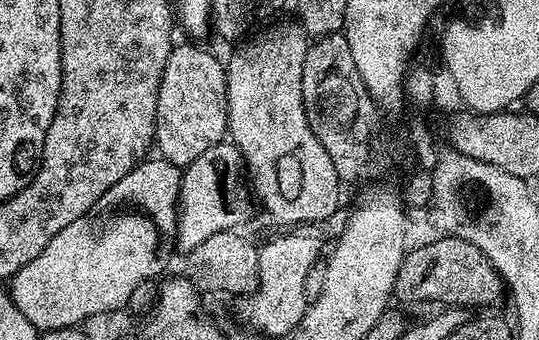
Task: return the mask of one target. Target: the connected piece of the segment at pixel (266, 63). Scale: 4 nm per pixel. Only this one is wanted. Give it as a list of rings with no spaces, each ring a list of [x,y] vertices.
[[[280,22],[278,24],[271,23],[263,27],[256,36],[251,35],[244,41],[241,41],[239,46],[232,54],[230,60],[225,63],[226,82],[227,82],[227,104],[228,104],[228,134],[237,146],[245,161],[248,169],[248,180],[255,196],[255,199],[260,202],[265,212],[270,216],[271,220],[278,224],[302,224],[304,222],[320,222],[328,219],[338,208],[340,202],[340,189],[342,183],[340,177],[334,169],[334,164],[331,163],[330,156],[319,143],[318,138],[314,136],[313,130],[309,126],[308,114],[305,112],[304,102],[302,100],[302,67],[305,64],[305,52],[308,50],[308,36],[299,23]]]

